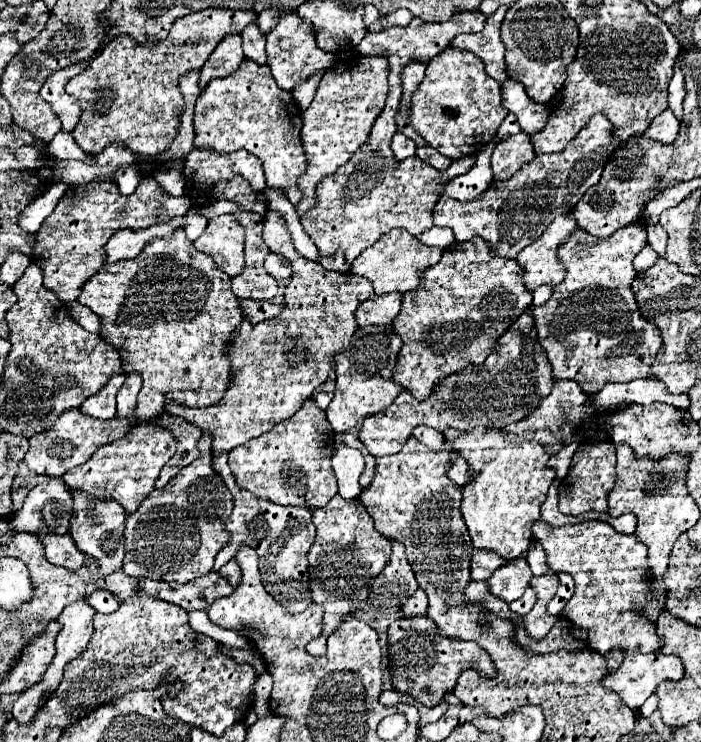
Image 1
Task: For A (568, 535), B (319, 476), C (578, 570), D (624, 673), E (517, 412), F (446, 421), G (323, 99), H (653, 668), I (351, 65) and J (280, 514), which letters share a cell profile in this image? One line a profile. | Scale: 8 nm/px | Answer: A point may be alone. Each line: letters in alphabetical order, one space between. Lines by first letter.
A C
B
D H
E F
G I
J

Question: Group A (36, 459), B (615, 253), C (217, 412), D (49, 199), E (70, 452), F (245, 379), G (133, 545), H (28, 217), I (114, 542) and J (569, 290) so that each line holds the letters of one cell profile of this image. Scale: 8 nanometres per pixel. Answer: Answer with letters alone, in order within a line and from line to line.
A E
B J
C F
D H
G
I

